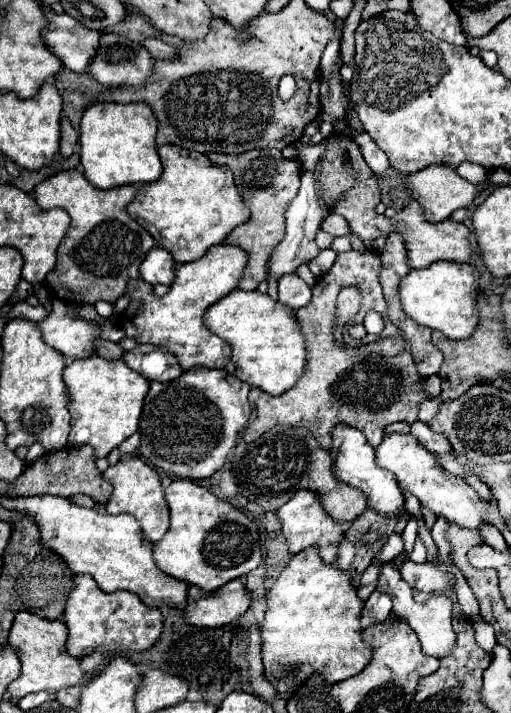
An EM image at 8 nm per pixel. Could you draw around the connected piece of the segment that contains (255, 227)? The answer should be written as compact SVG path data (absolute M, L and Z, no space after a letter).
M264 148L264 150L248 150L238 156L228 154L208 154L208 158L216 164L226 164L234 172L234 182L252 212L252 218L246 224L240 224L236 230L230 232L228 244L236 244L242 250L248 252L248 264L244 268L244 276L240 280L242 290L256 290L260 282L268 278L270 268L270 256L274 248L284 240L286 236L286 208L294 200L298 192L298 170L296 160L288 160L280 154L276 148Z

